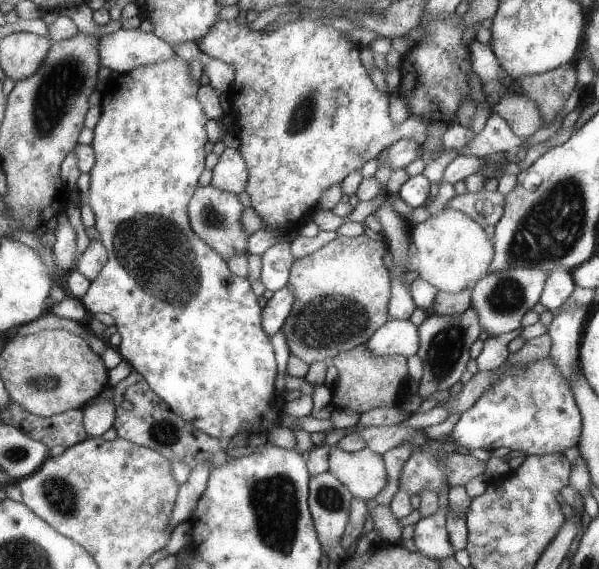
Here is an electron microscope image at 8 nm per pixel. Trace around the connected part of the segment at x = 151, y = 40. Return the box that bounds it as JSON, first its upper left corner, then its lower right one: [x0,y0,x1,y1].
[99,28,177,74]

